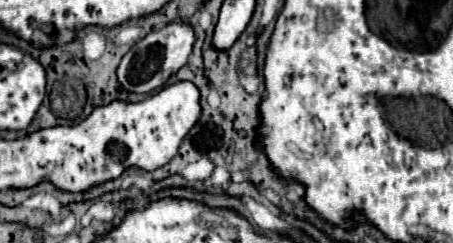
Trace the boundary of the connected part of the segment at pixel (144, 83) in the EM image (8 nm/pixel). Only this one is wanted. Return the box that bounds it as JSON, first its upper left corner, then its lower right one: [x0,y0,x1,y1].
[116,23,194,93]

